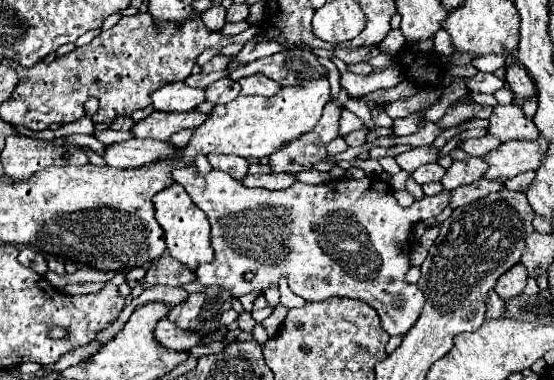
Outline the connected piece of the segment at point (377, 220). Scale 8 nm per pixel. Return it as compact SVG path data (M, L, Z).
M128 140L128 142L122 142L122 144L112 144L112 146L106 146L106 152L104 152L104 160L108 162L108 166L114 166L114 168L142 168L142 166L148 166L148 164L154 164L154 162L162 162L162 160L168 160L172 162L172 178L174 182L178 182L180 186L186 188L186 192L190 194L190 198L194 200L194 204L198 208L202 208L202 212L208 216L210 220L210 226L212 226L212 234L210 234L210 244L214 248L214 260L208 262L208 264L202 264L198 266L198 270L194 272L196 274L196 280L202 282L204 286L222 286L222 288L228 288L236 298L252 292L252 290L266 290L268 286L272 284L278 284L278 280L282 276L286 276L288 280L288 286L294 294L302 296L304 300L312 300L312 302L320 302L320 300L326 300L326 298L332 298L332 296L342 296L342 298L356 298L356 300L362 300L366 304L370 304L378 316L380 316L380 322L382 322L382 328L390 334L390 336L406 336L410 332L410 328L414 326L414 322L418 320L422 308L424 308L424 294L422 290L416 286L416 284L408 284L404 280L406 272L410 270L410 260L408 260L408 254L410 254L410 230L412 226L416 226L418 222L424 222L428 218L434 218L438 216L448 204L450 204L450 192L442 190L440 194L436 196L424 196L422 200L416 200L412 206L408 208L402 208L396 198L392 196L392 188L388 182L380 180L380 178L362 178L362 180L352 180L352 178L342 178L342 180L334 180L334 182L328 182L328 184L322 184L322 186L312 186L312 184L302 184L302 182L294 182L290 188L286 190L276 190L276 192L270 192L270 190L262 190L262 188L244 188L238 180L230 178L230 174L226 172L220 172L220 170L210 170L208 174L200 174L198 168L194 164L184 164L180 166L180 162L176 160L178 158L178 152L176 148L170 144L170 142L160 142L160 140Z

